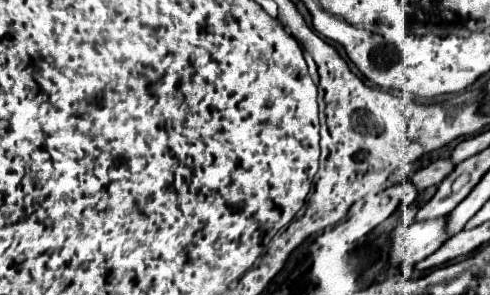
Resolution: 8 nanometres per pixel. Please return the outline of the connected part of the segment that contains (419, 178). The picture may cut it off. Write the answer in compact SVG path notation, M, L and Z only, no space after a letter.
M438 159L438 161L430 163L428 167L416 171L416 173L410 177L410 181L414 183L414 187L416 187L418 191L424 191L424 189L430 187L430 185L438 185L452 169L454 169L454 165L452 165L448 159Z

